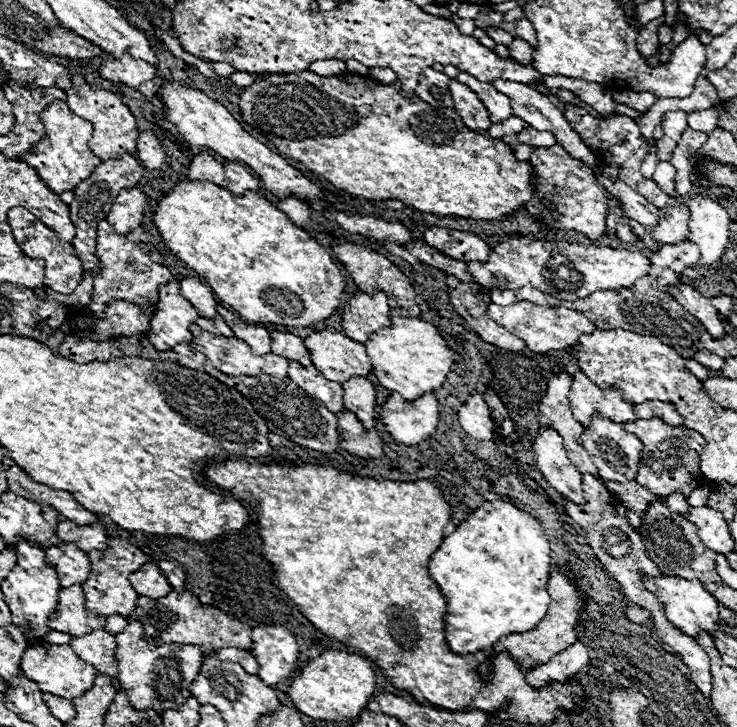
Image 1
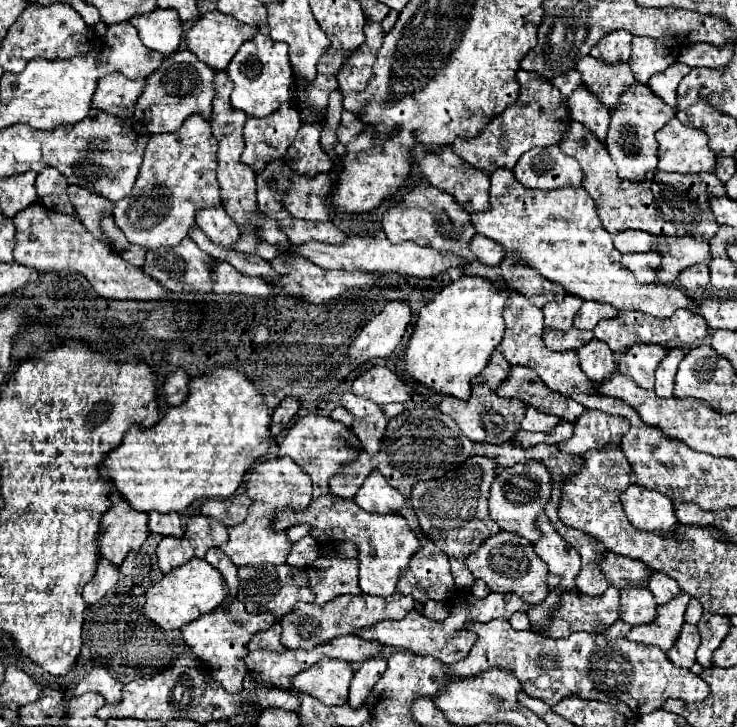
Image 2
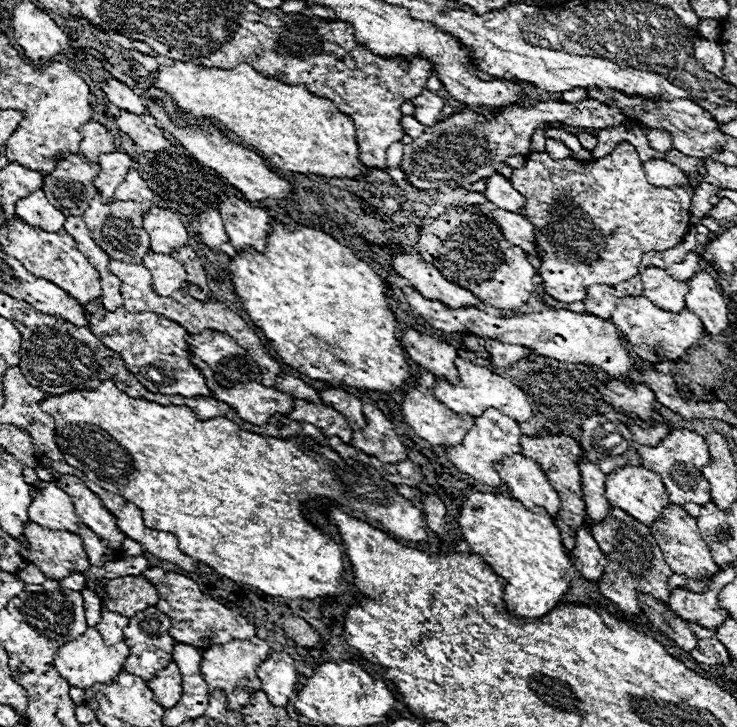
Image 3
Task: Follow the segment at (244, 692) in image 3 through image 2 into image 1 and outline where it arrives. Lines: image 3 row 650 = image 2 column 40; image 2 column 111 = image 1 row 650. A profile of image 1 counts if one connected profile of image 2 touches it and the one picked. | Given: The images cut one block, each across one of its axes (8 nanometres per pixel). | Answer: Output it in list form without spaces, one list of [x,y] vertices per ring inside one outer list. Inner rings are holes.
[[[284,626],[254,628],[250,652],[260,666],[260,680],[268,686],[282,682],[294,670],[300,654],[294,634]]]

